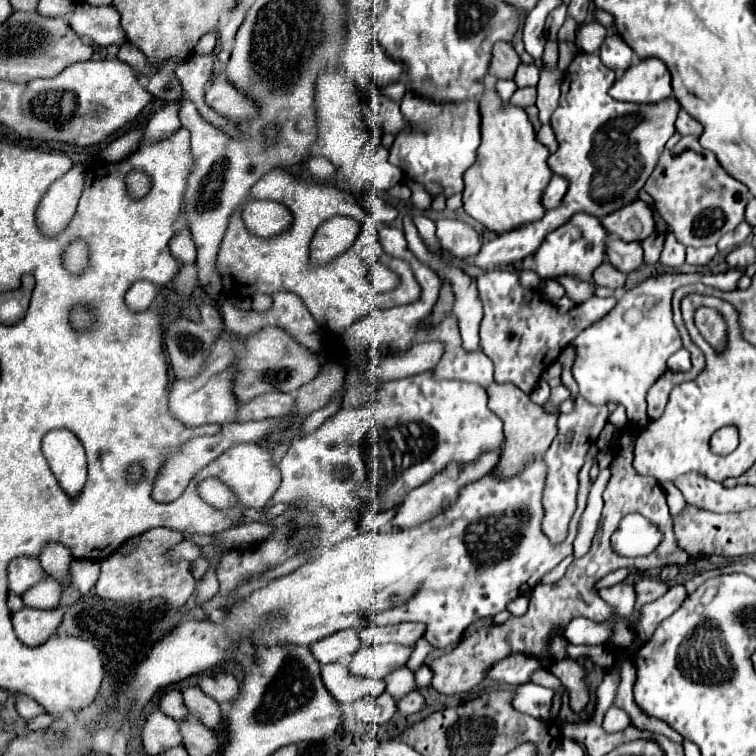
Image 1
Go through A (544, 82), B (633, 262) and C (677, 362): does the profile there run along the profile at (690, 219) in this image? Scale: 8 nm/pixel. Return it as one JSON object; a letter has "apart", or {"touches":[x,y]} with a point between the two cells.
{"A":"apart","B":"apart","C":"apart"}

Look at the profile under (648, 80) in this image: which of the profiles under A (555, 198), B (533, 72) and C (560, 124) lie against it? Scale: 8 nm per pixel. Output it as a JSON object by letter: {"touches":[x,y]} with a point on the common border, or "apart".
{"A":"apart","B":"apart","C":{"touches":[632,101]}}

